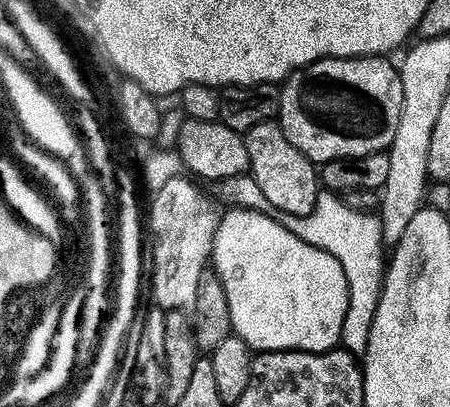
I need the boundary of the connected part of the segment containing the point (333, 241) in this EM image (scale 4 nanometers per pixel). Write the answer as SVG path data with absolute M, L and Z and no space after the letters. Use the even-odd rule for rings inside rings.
M334 193L319 194L312 213L307 215L282 215L280 221L296 237L308 241L308 245L324 249L340 261L340 269L344 269L344 277L348 281L348 313L344 313L344 325L342 326L341 346L350 351L356 357L366 354L368 345L368 333L372 333L372 317L376 317L378 302L382 296L382 281L388 266L388 255L384 250L382 241L381 221L377 214L369 215L369 210L349 207L345 198Z

